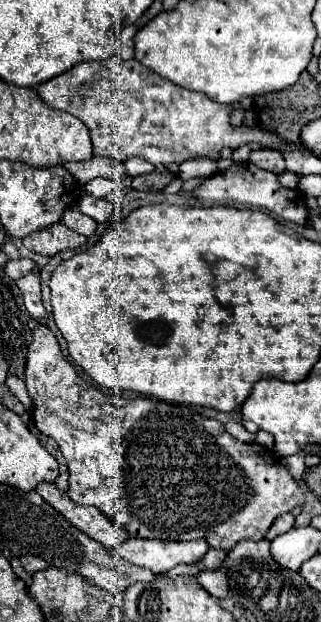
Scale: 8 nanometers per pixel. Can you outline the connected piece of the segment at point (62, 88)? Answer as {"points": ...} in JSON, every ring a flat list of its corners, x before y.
{"points":[[113,54,107,60,81,62,73,66,71,70,63,72,61,76,55,76,49,82,43,82,35,90,47,106,73,114,89,128,95,156,107,156,119,162,125,162,127,158,133,158,133,156,141,156,149,160,153,166,159,166,159,164,169,166,169,164,181,164,197,156,217,160,219,150,225,146,237,148,241,144,251,144,251,142,259,146,269,146,269,148,281,146,279,138,243,138,243,128,235,128,229,122,229,116,233,112,231,104,219,104,201,92,181,88,161,78,159,74,155,74,153,70,149,70,135,58,123,60,119,54]]}

